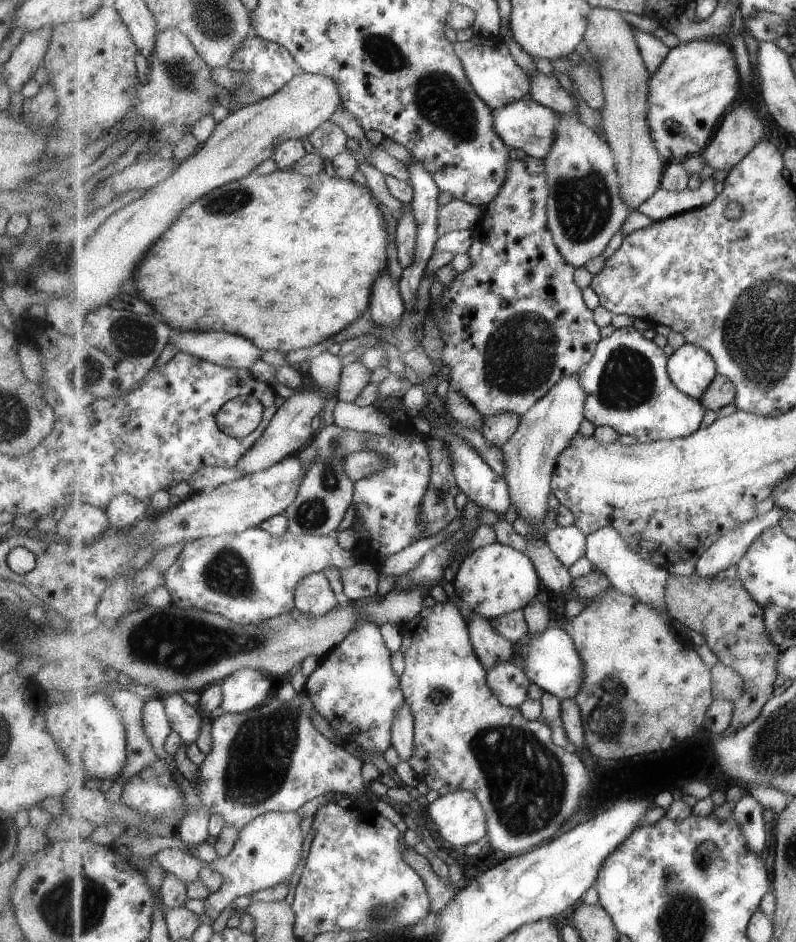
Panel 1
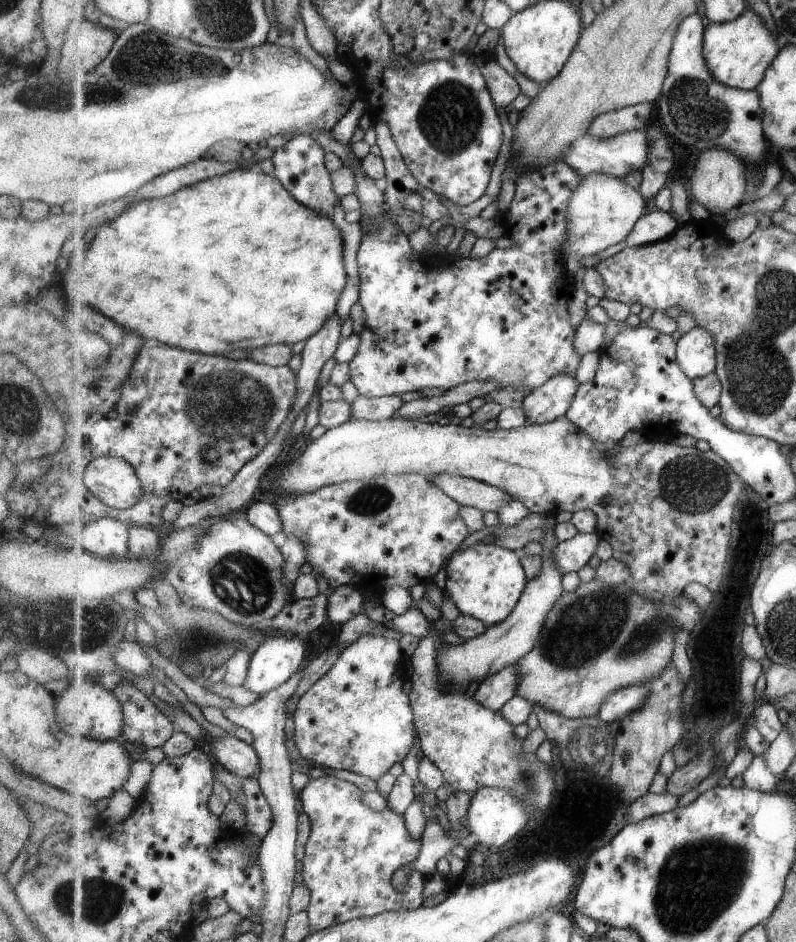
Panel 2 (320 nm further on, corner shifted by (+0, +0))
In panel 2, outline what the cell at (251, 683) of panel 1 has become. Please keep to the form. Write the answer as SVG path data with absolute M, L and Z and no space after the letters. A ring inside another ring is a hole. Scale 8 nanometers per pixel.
M299 635L271 636L252 656L244 688L259 696L289 682L305 660L307 638Z

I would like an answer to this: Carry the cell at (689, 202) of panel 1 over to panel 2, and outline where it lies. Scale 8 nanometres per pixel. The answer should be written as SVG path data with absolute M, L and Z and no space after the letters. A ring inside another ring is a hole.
M651 205L645 215L637 220L636 228L633 228L625 242L628 246L642 246L661 242L661 240L667 240L669 236L675 235L678 226L670 213Z

